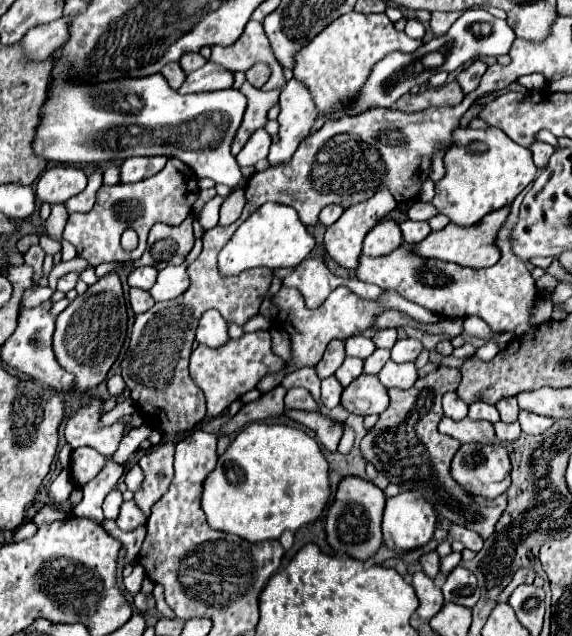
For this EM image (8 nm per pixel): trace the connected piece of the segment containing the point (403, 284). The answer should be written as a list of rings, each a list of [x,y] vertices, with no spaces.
[[[530,185],[514,199],[510,214],[498,232],[497,245],[502,254],[498,264],[480,270],[464,268],[460,264],[422,258],[412,252],[412,244],[402,244],[394,252],[380,258],[360,256],[356,278],[362,282],[376,284],[382,290],[396,290],[406,300],[424,306],[440,316],[450,316],[450,318],[480,316],[492,328],[492,332],[512,332],[516,336],[532,334],[534,326],[530,324],[528,314],[530,314],[530,306],[538,298],[538,290],[534,286],[534,278],[530,276],[526,264],[514,258],[510,242],[511,231],[517,223],[519,208],[528,188]]]

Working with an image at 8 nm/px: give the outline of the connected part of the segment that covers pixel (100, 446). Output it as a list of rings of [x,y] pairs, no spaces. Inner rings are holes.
[[[88,398],[80,410],[70,414],[66,422],[66,442],[68,444],[86,444],[102,452],[102,456],[114,456],[118,442],[126,432],[126,420],[118,420],[112,426],[102,426],[100,418],[104,412],[104,400]]]

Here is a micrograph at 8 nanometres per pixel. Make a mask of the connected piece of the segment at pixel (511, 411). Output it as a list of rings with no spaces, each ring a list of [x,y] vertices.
[[[504,398],[504,400],[500,400],[498,404],[496,404],[496,408],[498,408],[498,412],[500,412],[500,418],[502,418],[502,422],[516,422],[518,420],[518,402],[516,402],[516,398]]]

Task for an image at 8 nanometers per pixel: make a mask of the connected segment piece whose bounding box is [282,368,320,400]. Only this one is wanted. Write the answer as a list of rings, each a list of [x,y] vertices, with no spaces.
[[[300,368],[292,374],[288,374],[288,378],[282,380],[284,388],[294,388],[294,386],[302,386],[306,390],[310,390],[310,394],[320,400],[320,378],[316,374],[314,368]]]

